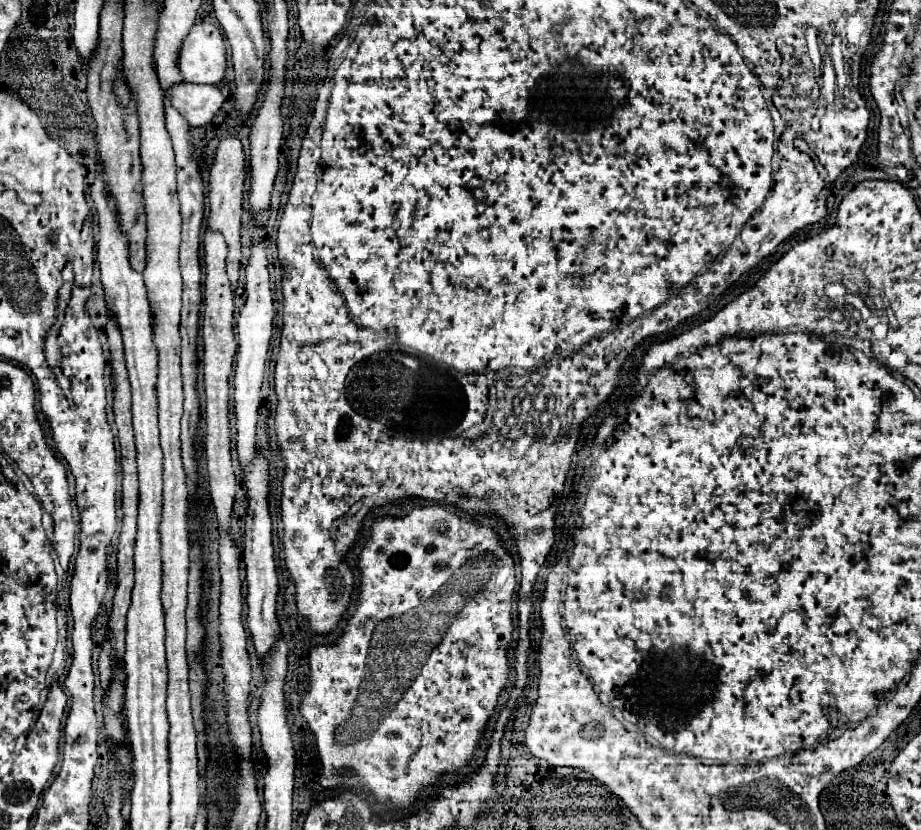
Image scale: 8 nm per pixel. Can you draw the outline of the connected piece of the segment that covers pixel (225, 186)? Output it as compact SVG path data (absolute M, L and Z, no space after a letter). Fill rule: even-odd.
M228 136L220 142L218 154L214 158L214 164L210 168L210 216L208 216L208 228L212 232L220 232L228 244L228 256L226 256L226 272L232 290L236 290L238 276L240 276L240 260L242 260L242 246L240 246L240 226L242 226L242 202L244 202L244 182L246 182L246 162L244 162L244 148L238 136Z

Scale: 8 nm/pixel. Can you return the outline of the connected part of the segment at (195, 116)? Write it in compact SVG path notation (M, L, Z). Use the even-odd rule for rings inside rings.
M176 84L168 90L172 106L192 124L206 126L214 120L226 96L212 84Z

